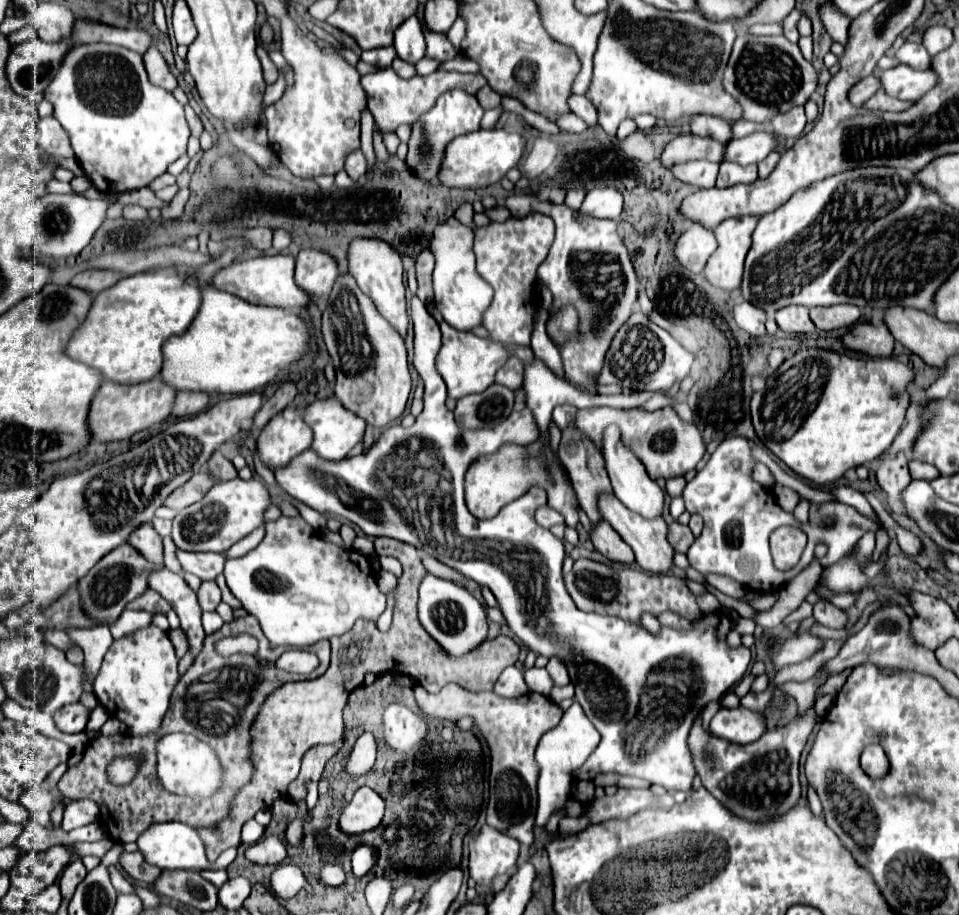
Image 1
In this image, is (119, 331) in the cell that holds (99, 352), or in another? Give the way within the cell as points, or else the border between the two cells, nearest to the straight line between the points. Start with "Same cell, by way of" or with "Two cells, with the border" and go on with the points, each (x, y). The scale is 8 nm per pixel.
Same cell, by way of (109, 342)

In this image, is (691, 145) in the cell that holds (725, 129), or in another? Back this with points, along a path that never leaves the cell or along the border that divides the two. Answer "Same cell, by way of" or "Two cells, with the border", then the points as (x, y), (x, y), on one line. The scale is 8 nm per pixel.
Two cells, with the border (686, 131), (688, 133), (694, 134), (695, 136), (711, 137), (715, 138), (715, 140), (727, 142)

